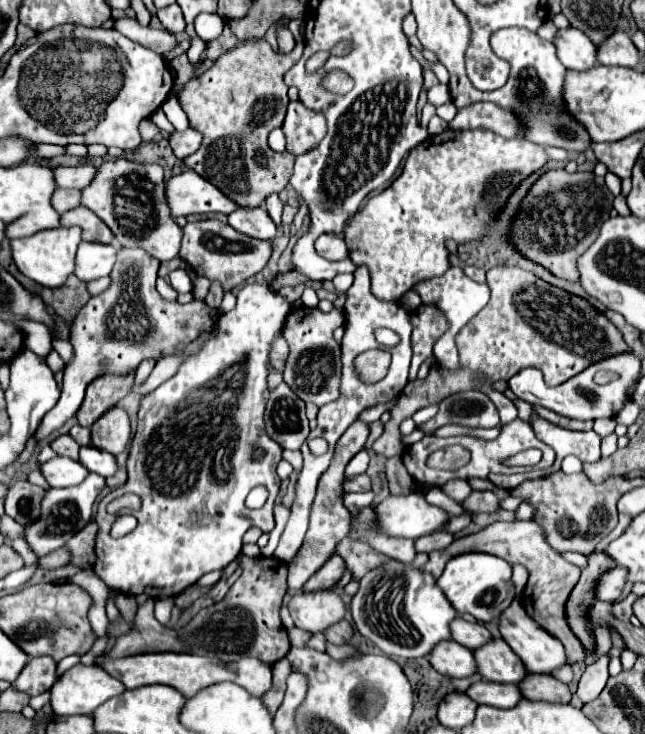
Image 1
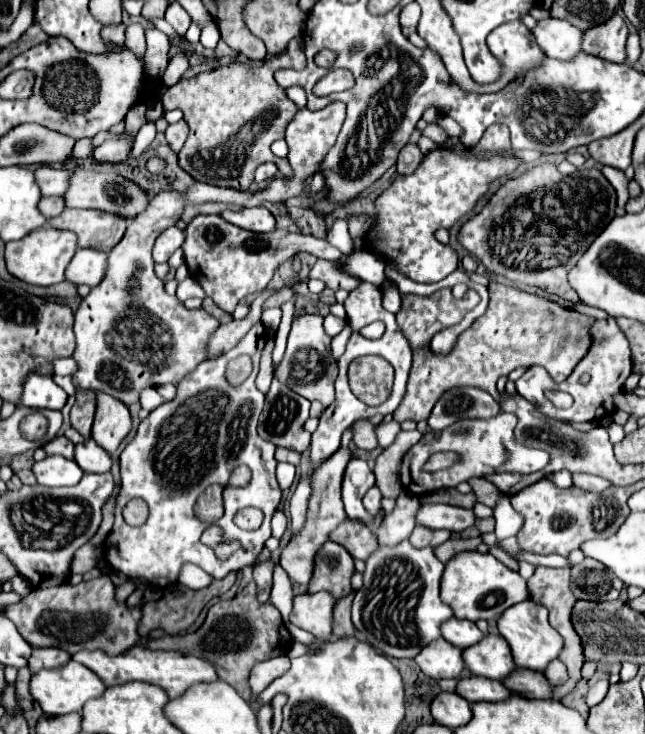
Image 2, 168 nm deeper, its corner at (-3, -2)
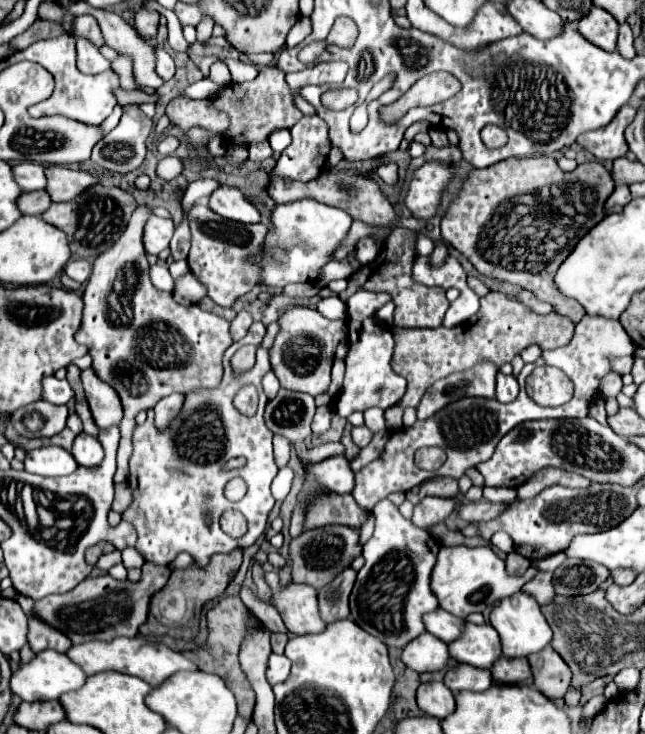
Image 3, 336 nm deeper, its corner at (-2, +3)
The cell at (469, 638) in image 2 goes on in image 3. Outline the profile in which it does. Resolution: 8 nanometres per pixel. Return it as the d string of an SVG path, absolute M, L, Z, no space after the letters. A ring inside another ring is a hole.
M439 608L439 610L435 610L435 612L425 616L425 628L433 636L439 636L447 644L451 644L451 642L455 642L463 634L465 620L457 618L457 616L453 616L453 614L449 614L449 612Z

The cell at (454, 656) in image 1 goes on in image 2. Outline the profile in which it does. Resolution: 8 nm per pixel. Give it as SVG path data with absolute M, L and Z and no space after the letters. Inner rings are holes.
M436 639L432 641L432 645L426 645L414 657L414 661L422 669L422 673L432 679L452 679L458 677L464 669L462 649L444 639Z

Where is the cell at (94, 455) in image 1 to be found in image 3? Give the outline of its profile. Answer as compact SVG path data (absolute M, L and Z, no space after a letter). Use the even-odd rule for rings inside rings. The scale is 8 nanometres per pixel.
M81 432L75 438L73 450L71 450L73 458L77 460L79 466L99 466L103 460L103 446L95 436L89 436L85 432Z

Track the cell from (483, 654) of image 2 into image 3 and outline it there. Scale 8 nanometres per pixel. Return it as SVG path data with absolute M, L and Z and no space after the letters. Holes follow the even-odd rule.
M467 622L463 636L449 646L449 654L457 662L489 670L503 656L501 638L491 624L477 626Z

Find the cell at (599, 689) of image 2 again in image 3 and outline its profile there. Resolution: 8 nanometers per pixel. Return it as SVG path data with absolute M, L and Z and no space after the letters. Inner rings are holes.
M603 694L593 696L593 698L591 698L591 700L585 704L583 714L585 714L585 716L589 716L589 718L593 718L595 714L599 714L599 712L605 708L605 704L607 704L607 698L605 698Z

